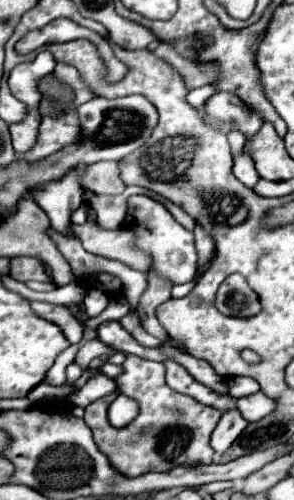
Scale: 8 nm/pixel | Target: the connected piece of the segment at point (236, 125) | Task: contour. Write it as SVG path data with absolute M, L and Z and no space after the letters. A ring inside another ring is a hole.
M228 91L212 95L204 105L204 113L208 117L224 121L232 129L240 129L246 137L252 137L264 123L260 115L254 115L254 111L250 111L250 107L242 103L242 99Z

